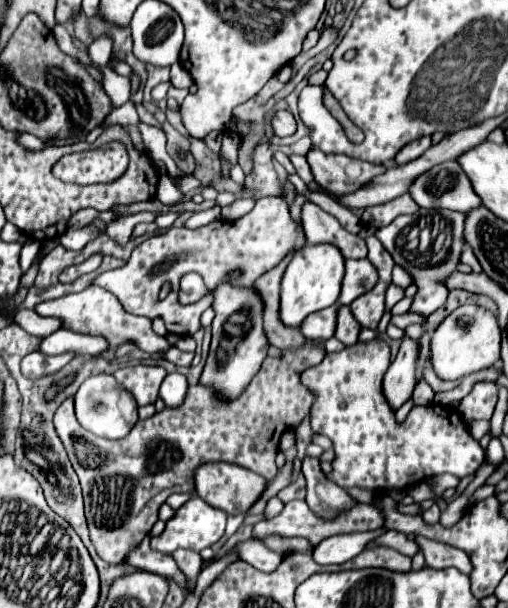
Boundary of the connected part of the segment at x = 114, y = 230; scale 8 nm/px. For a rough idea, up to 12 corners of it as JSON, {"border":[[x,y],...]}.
{"border":[[148,211],[110,222],[106,236],[118,244],[132,238],[138,222],[153,222],[158,215]]}

